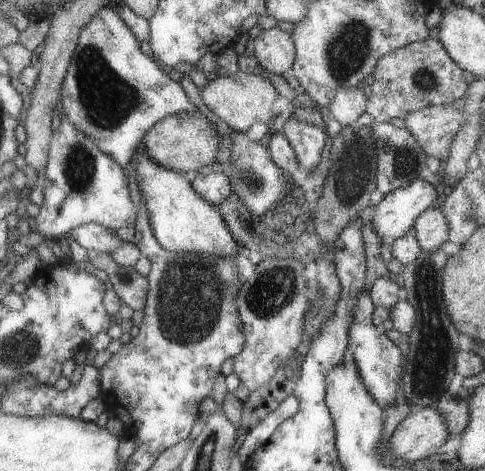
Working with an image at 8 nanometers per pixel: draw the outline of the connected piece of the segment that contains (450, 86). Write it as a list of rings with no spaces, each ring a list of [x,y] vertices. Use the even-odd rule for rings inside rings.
[[[438,37],[400,47],[377,64],[372,74],[374,81],[370,85],[367,113],[377,122],[389,123],[391,118],[402,119],[426,107],[452,104],[469,90],[463,71]]]

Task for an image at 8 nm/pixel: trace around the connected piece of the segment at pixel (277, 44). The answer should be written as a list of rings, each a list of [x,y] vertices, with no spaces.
[[[278,27],[261,31],[254,40],[254,55],[258,63],[271,73],[290,73],[296,62],[296,44],[292,34]]]

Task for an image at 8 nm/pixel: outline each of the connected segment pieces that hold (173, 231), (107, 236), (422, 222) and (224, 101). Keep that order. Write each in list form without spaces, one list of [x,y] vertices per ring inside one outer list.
[[[141,148],[134,157],[135,174],[142,197],[148,206],[150,221],[161,246],[173,252],[204,254],[215,258],[237,257],[237,241],[231,234],[219,206],[203,200],[189,175],[163,168]]]
[[[95,222],[73,228],[69,234],[86,250],[93,248],[111,255],[125,244],[125,241],[115,234],[115,231]]]
[[[438,205],[429,209],[417,219],[415,230],[422,250],[427,254],[435,254],[449,242],[451,224],[449,224],[449,219],[443,212],[443,207]]]
[[[237,71],[226,76],[216,77],[199,89],[199,94],[207,107],[208,114],[222,126],[232,130],[247,132],[255,122],[270,124],[277,116],[273,114],[273,102],[279,94],[271,82],[261,75]]]

